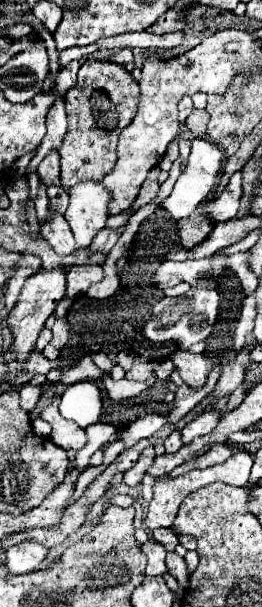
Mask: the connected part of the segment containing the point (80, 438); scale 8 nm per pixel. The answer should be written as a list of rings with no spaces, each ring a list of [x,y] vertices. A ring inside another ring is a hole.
[[[51,403],[43,413],[41,419],[45,419],[51,425],[51,441],[59,445],[61,449],[79,451],[87,443],[87,435],[83,429],[71,425],[67,419],[61,417],[57,403]]]

